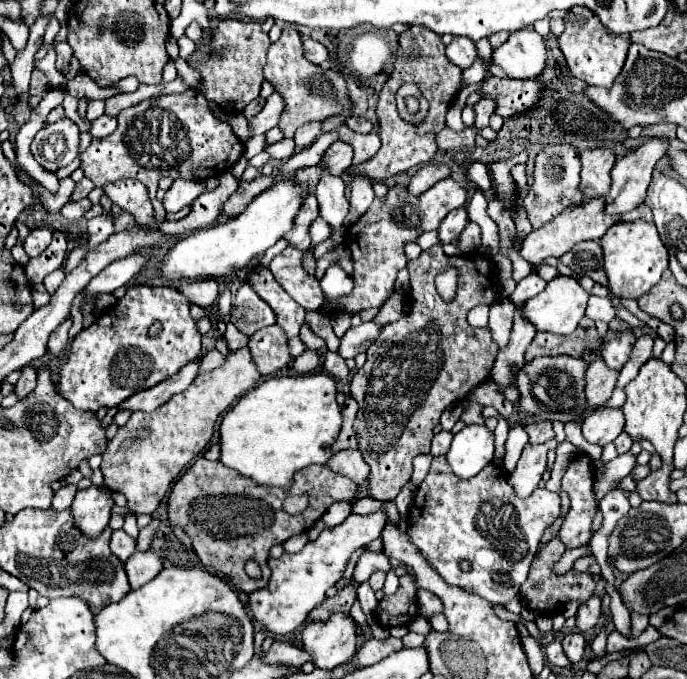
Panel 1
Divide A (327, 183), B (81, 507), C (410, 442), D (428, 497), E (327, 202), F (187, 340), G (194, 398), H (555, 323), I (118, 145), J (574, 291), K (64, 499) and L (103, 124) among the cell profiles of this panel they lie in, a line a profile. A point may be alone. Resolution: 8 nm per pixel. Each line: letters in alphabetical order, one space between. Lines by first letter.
A E
B
C
D
F
G
H J
I
K
L

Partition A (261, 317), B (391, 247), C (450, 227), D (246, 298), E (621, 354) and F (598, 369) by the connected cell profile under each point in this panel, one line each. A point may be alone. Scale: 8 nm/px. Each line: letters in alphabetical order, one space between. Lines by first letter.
A D
B
C
E
F

